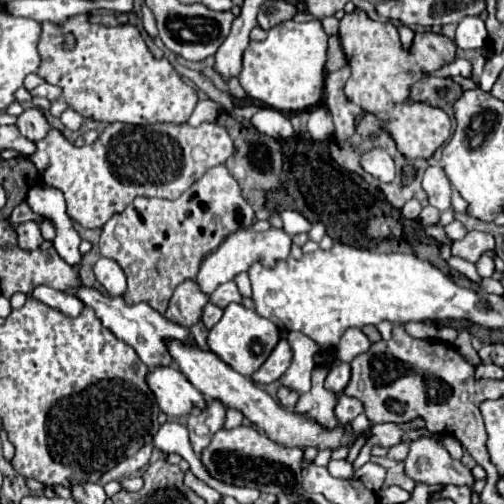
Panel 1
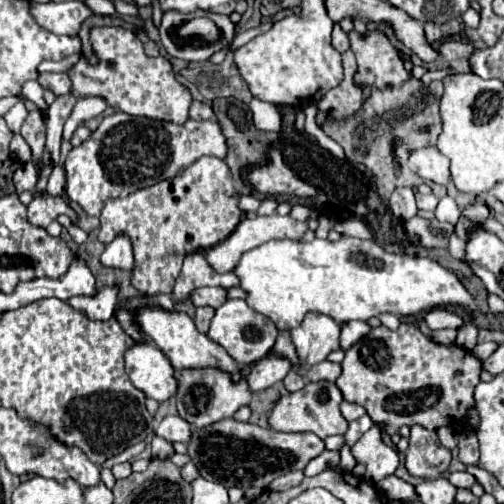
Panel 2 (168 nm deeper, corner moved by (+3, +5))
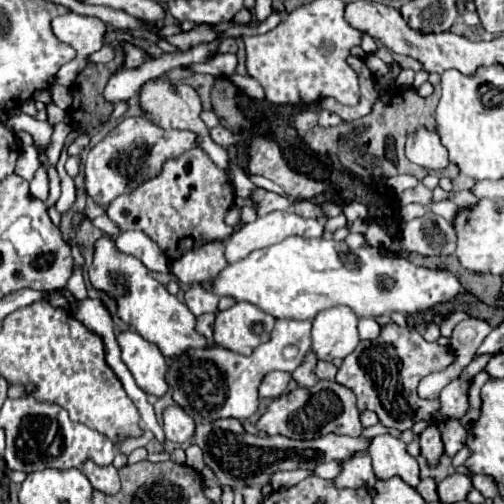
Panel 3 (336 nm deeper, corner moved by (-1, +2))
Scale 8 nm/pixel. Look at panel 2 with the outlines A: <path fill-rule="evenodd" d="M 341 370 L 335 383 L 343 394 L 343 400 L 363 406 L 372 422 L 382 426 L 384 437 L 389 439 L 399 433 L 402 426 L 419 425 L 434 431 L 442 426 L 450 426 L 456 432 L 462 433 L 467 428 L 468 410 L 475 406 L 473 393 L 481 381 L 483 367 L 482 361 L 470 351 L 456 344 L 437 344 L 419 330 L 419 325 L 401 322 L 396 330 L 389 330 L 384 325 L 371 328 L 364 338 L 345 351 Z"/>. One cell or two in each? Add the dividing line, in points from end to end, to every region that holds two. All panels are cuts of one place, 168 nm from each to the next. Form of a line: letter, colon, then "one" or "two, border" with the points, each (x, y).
A: one

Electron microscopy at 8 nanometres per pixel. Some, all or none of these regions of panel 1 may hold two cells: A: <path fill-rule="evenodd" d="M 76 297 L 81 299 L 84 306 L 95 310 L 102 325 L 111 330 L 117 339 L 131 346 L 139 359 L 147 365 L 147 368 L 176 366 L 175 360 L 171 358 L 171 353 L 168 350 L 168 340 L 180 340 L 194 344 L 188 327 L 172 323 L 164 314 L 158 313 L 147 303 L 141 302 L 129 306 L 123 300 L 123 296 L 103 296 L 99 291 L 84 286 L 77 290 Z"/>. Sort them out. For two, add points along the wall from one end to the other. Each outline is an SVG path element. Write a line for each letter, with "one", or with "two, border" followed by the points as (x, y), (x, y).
A: one

